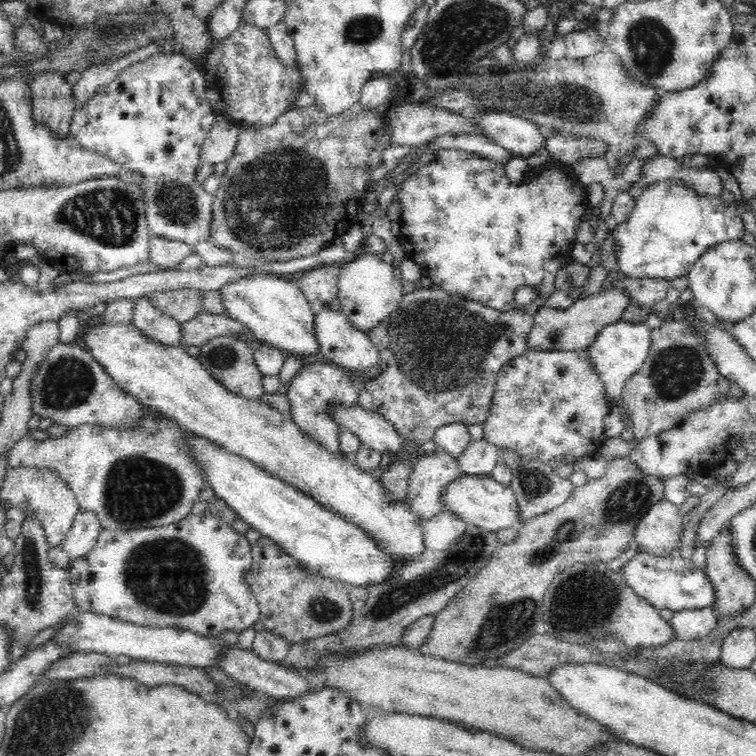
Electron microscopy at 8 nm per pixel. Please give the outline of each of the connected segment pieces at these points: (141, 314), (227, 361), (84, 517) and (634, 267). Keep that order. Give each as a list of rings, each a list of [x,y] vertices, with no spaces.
[[[146,297],[135,299],[132,323],[148,338],[162,344],[180,345],[180,323],[154,307]]]
[[[224,334],[210,339],[204,346],[201,347],[201,352],[198,360],[204,368],[207,368],[212,376],[223,384],[230,392],[243,396],[250,400],[260,399],[260,396],[265,393],[262,388],[262,373],[255,363],[253,349],[239,339],[237,335]]]
[[[80,510],[61,548],[68,553],[72,561],[76,560],[92,551],[100,530],[102,530],[102,523],[98,515],[92,511]]]
[[[664,179],[646,185],[628,220],[607,230],[616,242],[616,262],[621,275],[666,281],[687,277],[692,265],[710,247],[731,240],[742,241],[746,228],[734,205],[722,204],[719,196],[696,192],[681,180]]]

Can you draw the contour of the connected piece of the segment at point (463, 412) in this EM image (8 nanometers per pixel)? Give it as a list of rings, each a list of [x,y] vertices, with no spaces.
[[[422,288],[405,294],[400,301],[399,307],[392,312],[392,314],[388,315],[386,319],[382,320],[377,327],[367,332],[370,340],[379,350],[381,358],[380,363],[385,363],[383,371],[377,377],[365,382],[364,388],[372,395],[375,411],[380,413],[390,424],[393,424],[394,428],[403,438],[415,441],[416,443],[423,443],[431,440],[436,429],[441,426],[446,426],[446,424],[484,424],[491,413],[497,378],[502,367],[512,359],[515,359],[516,356],[523,355],[525,351],[529,349],[527,338],[534,322],[533,316],[534,313],[526,313],[524,311],[496,310],[481,302],[476,302],[458,295],[452,295],[438,288]]]

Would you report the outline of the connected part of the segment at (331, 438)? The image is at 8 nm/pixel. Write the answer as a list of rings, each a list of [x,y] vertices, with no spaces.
[[[309,363],[303,365],[296,373],[296,376],[289,382],[286,392],[290,401],[288,416],[300,427],[304,435],[310,437],[312,441],[320,444],[320,447],[336,455],[348,459],[340,448],[340,433],[344,426],[335,419],[333,412],[338,407],[355,407],[359,404],[359,391],[352,382],[350,374],[342,371],[341,367],[326,363]]]

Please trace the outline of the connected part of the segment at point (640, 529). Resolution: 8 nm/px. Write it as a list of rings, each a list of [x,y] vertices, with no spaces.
[[[660,500],[634,527],[633,540],[640,547],[639,554],[671,557],[683,537],[683,518],[678,505]]]

